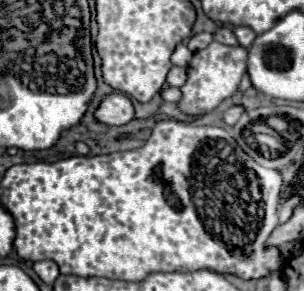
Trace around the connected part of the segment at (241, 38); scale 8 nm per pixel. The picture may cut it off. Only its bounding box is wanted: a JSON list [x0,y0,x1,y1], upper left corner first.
[234,26,256,48]

